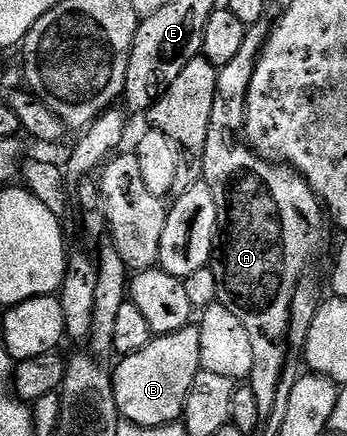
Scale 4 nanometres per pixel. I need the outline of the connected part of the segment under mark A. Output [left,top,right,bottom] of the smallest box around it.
[202,21,326,420]

